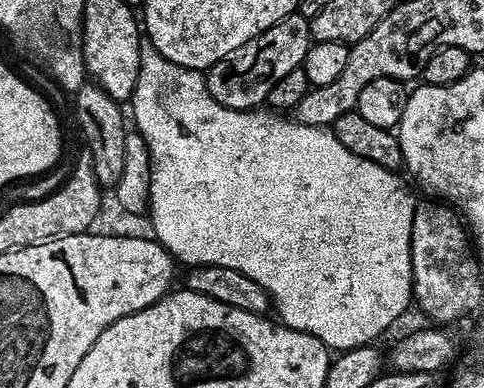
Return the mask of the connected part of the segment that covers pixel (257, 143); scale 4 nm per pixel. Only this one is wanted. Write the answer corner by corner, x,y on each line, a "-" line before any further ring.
144,39
140,43
140,74
138,75
138,83
136,89
132,92
130,98
130,106
132,105
132,113
136,116
136,129
144,136
144,141
135,131
129,131
126,135
126,159
122,166
122,179
118,179
118,183
114,186
116,193
116,201
128,213
140,213
148,205
148,193
152,196
152,229
155,240
159,241
177,262
183,263
185,266
191,267
194,265
217,265
218,267
234,267
234,271
242,271
242,275
247,275
249,279
254,279
254,283
266,287
268,299
271,308
276,309
275,316
279,318
283,324
290,326
298,331
306,331
310,335
314,335
318,339
322,339
322,343
328,346
332,351
343,351
353,349
354,347
362,347
363,345
371,345
380,337
404,312
408,309
408,304
413,304
414,298
412,295
412,220
414,219
414,211
416,205
412,197
408,194
406,186
400,182
400,173
387,169
386,167
378,167
378,163
374,163
370,159
362,159
358,155
354,155
350,151
346,151
346,147
342,147
342,143
338,143
338,139
327,128
318,125
303,125
300,121
289,119
287,116
277,115
275,112
267,111
268,113
260,113
264,111
253,111
250,109
231,109
230,107
222,107
222,103
218,103
218,99
214,99
214,95
210,95
208,90
207,76
199,69
187,69
181,65
170,63
157,51
152,45
152,42

